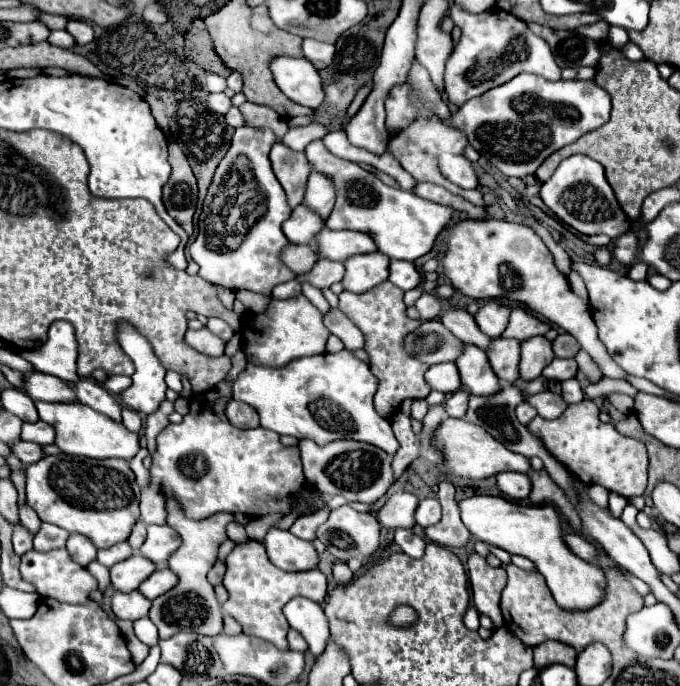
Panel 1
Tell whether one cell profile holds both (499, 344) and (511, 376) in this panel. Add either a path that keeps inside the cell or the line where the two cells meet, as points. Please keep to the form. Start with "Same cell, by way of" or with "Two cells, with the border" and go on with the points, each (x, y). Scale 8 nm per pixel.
Same cell, by way of (513, 369)

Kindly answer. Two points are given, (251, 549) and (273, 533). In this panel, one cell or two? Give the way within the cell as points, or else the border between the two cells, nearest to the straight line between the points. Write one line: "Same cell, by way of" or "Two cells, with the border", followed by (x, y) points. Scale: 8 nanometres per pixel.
Two cells, with the border (263, 542), (271, 563), (275, 564), (278, 568), (288, 572), (299, 572), (318, 567)

